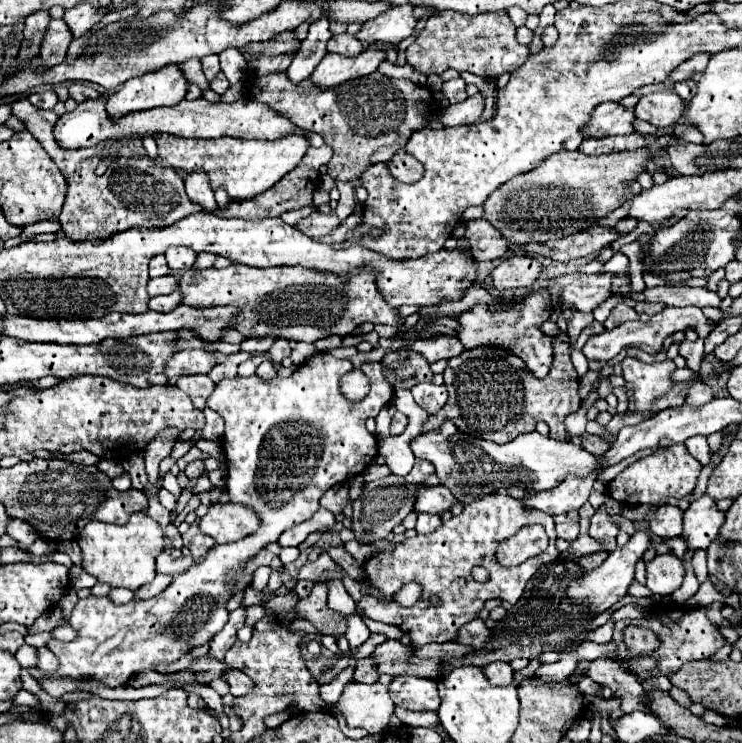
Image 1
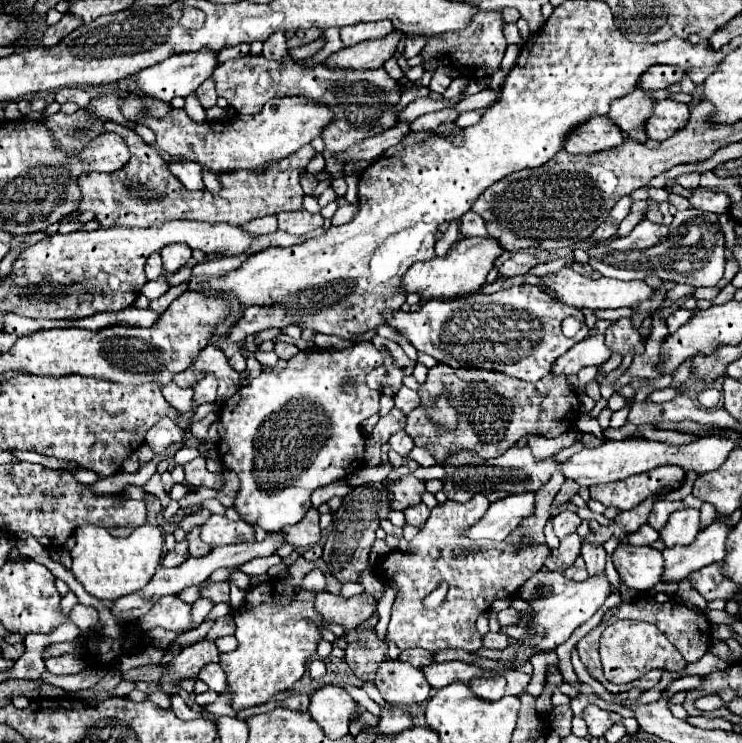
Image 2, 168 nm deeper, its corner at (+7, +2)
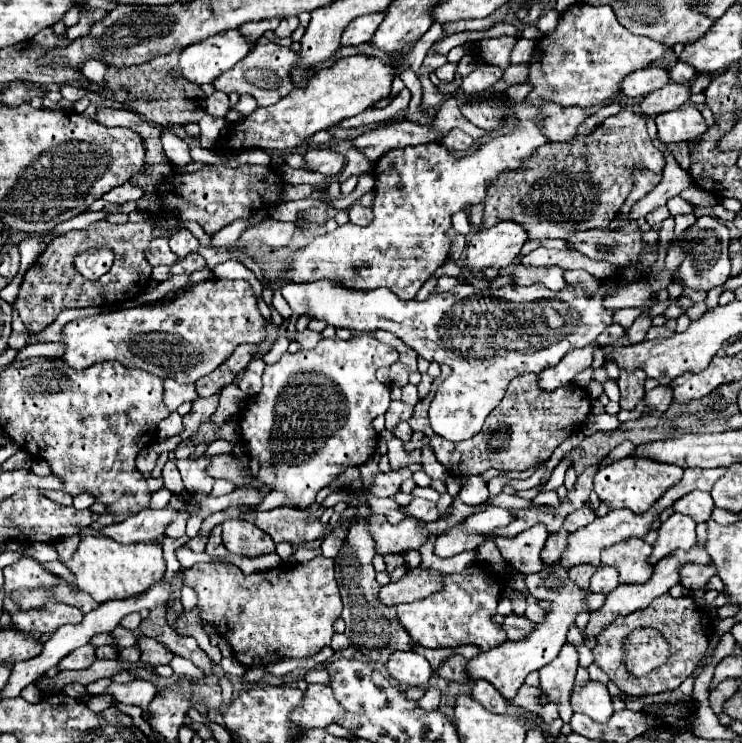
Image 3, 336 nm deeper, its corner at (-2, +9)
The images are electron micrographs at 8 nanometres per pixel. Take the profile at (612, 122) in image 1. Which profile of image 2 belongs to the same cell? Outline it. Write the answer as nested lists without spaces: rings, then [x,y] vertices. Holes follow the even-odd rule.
[[[634,90],[630,92],[630,96],[614,100],[608,116],[628,138],[634,138],[644,144],[648,140],[644,124],[652,116],[654,102],[656,100],[652,100],[652,96],[644,90]]]

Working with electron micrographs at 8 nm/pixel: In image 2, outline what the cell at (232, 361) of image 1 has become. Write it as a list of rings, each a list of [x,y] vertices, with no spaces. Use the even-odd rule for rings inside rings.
[[[204,376],[196,386],[194,386],[194,408],[200,404],[208,404],[216,400],[216,388],[218,380],[216,376]]]

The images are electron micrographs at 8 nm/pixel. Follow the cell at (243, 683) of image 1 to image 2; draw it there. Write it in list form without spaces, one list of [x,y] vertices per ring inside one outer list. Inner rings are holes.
[[[206,664],[206,666],[202,666],[202,670],[198,672],[198,678],[202,682],[206,682],[208,688],[218,692],[218,694],[226,688],[226,676],[224,676],[220,664]]]

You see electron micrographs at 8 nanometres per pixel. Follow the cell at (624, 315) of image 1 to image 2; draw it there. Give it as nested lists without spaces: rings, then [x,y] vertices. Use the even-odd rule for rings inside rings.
[[[622,318],[608,328],[606,346],[610,348],[612,354],[622,354],[622,356],[644,354],[644,342],[640,340],[638,330],[632,328],[632,322],[628,318]]]

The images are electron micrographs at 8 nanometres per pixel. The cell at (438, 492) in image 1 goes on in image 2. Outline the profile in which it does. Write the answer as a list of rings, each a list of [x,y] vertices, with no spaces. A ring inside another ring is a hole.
[[[408,474],[408,476],[402,476],[400,480],[386,482],[386,490],[392,494],[392,500],[390,500],[392,510],[406,510],[408,506],[414,506],[420,502],[420,494],[426,488],[424,488],[424,482]]]

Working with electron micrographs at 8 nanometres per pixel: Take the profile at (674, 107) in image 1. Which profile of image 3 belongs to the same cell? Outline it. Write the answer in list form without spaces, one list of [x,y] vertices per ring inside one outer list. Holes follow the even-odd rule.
[[[691,101],[683,103],[679,109],[657,115],[655,123],[659,129],[659,139],[663,143],[689,141],[693,137],[703,135],[707,129],[701,111]]]

